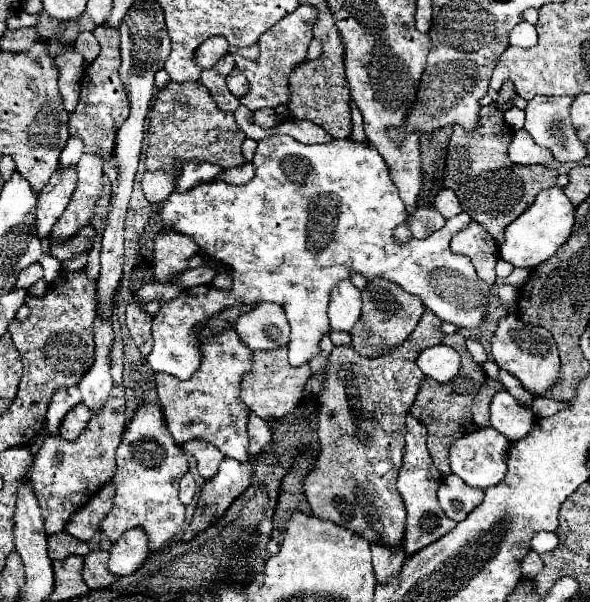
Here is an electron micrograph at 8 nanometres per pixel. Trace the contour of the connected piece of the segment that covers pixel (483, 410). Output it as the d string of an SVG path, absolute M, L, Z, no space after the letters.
M486 380L480 388L480 392L476 394L476 400L472 402L472 420L476 426L480 428L488 428L490 426L490 402L494 398L496 392L504 390L504 384L498 380Z

